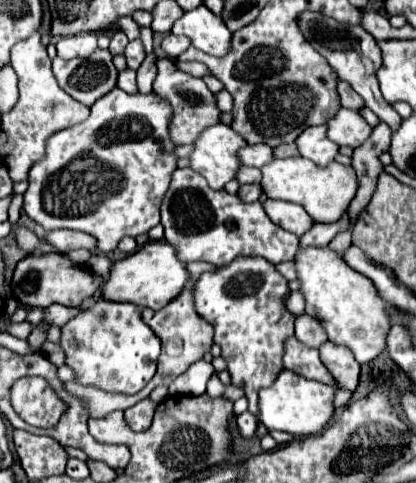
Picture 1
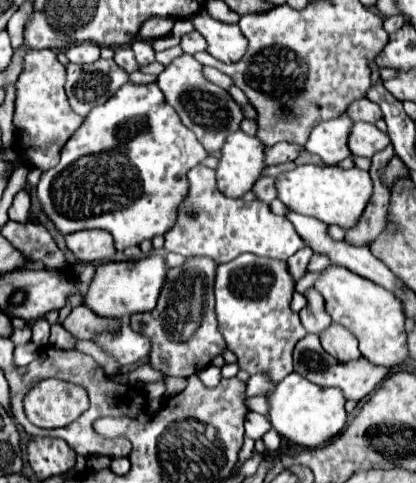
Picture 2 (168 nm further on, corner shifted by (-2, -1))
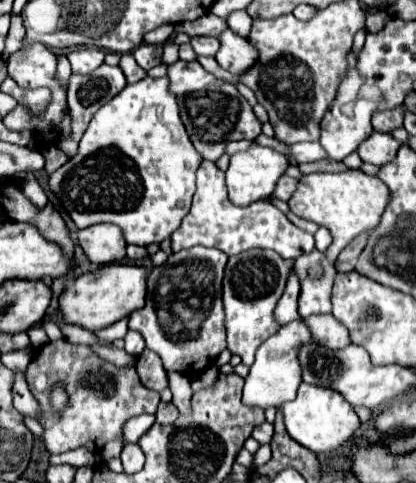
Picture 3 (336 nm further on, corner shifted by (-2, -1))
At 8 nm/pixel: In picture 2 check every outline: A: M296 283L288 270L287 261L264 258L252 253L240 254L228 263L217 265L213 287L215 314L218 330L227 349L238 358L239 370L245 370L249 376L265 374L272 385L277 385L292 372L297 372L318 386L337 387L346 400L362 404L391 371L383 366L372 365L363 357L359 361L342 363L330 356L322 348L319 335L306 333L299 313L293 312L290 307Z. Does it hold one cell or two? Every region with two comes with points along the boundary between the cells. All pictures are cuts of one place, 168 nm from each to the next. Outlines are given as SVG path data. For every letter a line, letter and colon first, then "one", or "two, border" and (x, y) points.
A: two, border (307, 333), (293, 347), (292, 369), (294, 371)

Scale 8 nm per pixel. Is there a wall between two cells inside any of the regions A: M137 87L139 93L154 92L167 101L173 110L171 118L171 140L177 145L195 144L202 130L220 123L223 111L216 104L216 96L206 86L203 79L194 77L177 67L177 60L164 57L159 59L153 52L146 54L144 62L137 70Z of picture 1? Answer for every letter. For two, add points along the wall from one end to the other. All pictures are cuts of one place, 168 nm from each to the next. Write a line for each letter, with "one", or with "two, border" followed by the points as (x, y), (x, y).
A: two, border (158, 58), (156, 60), (156, 75), (152, 82), (153, 91)

